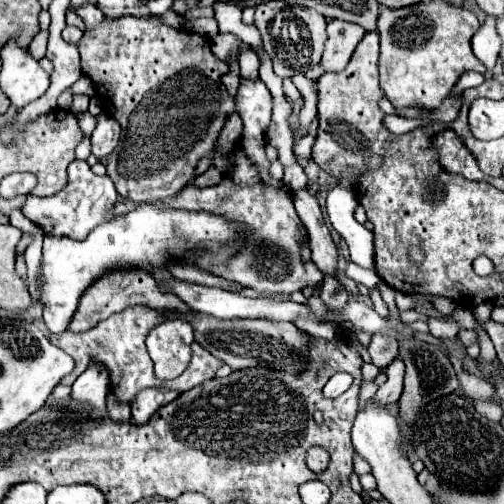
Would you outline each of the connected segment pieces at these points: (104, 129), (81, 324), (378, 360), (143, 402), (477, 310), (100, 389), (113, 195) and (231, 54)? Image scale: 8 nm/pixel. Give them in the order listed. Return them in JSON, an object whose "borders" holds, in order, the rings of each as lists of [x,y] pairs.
{"borders":[[[[100,115],[98,125],[96,125],[94,133],[90,135],[92,155],[96,159],[106,157],[118,145],[118,137],[120,137],[120,125],[116,123],[116,119],[112,119],[110,115]]],[[[130,269],[130,271],[112,271],[108,275],[104,275],[102,279],[98,279],[92,287],[88,287],[84,291],[84,295],[80,297],[80,305],[68,325],[68,331],[80,333],[80,331],[88,331],[92,327],[96,327],[102,319],[110,317],[116,311],[122,311],[130,305],[146,305],[158,311],[164,311],[166,315],[174,315],[174,313],[182,313],[186,315],[190,309],[186,307],[186,303],[182,303],[182,299],[178,299],[174,293],[162,293],[158,289],[156,279],[150,273],[138,271],[138,269]]],[[[378,335],[370,341],[368,345],[368,353],[370,353],[370,363],[374,363],[378,369],[384,369],[398,353],[398,347],[396,347],[396,341],[388,335]]],[[[144,389],[132,403],[132,421],[136,425],[146,425],[148,419],[164,405],[172,403],[180,393],[170,389]]],[[[480,303],[478,307],[474,307],[474,319],[478,321],[478,325],[484,325],[486,321],[490,321],[490,313],[492,313],[492,303]]],[[[90,365],[72,385],[72,399],[84,401],[94,407],[96,415],[100,419],[108,417],[106,411],[106,395],[110,391],[110,381],[108,381],[108,371],[102,365]]],[[[72,161],[68,167],[68,185],[54,197],[34,197],[28,195],[28,201],[22,207],[22,213],[38,223],[48,235],[66,235],[72,239],[84,239],[96,225],[112,219],[112,205],[118,201],[116,187],[108,175],[98,177],[90,171],[86,161]]],[[[218,33],[212,37],[212,51],[220,61],[226,61],[230,71],[238,71],[238,57],[242,53],[242,41],[231,33]]]]}

